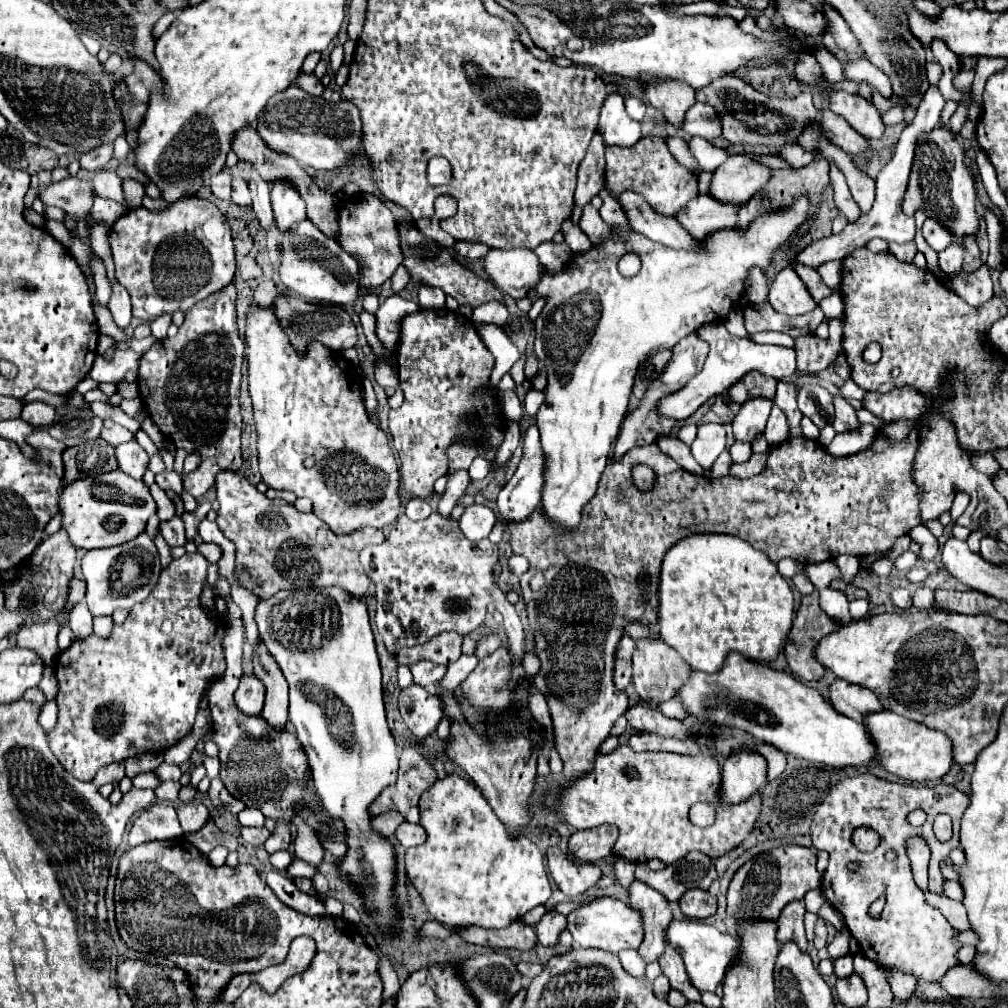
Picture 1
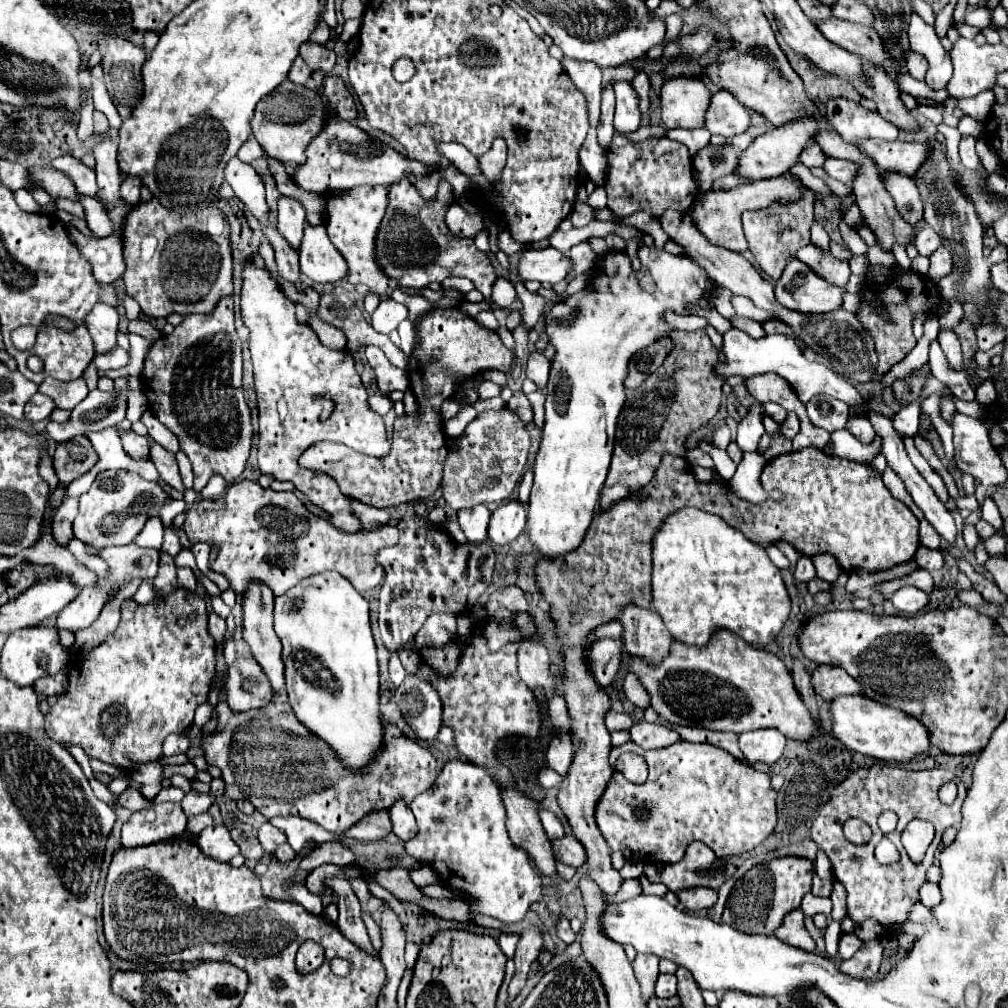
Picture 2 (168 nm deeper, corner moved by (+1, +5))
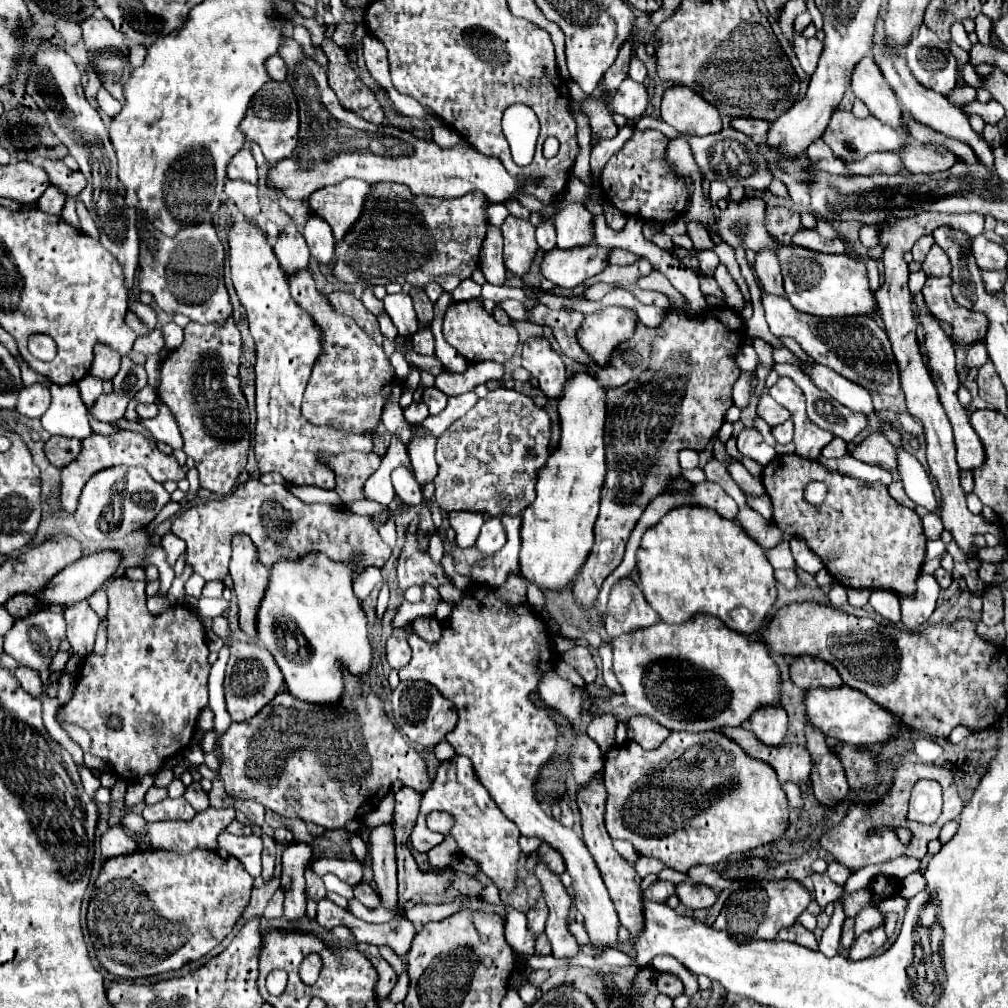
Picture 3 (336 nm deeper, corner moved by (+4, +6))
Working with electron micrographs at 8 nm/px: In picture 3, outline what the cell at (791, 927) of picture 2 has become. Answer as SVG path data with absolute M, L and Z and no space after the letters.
M799 922L797 926L791 926L791 928L783 928L777 936L779 940L787 940L787 942L795 942L795 944L801 944L809 950L817 950L817 940L815 940L815 934L805 930Z

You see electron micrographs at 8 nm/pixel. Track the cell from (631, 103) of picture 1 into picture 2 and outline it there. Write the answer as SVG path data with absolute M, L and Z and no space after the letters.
M638 71L632 79L632 87L634 87L634 91L638 93L638 99L640 99L638 109L640 109L642 115L646 115L648 109L650 109L650 77L648 77L648 73Z

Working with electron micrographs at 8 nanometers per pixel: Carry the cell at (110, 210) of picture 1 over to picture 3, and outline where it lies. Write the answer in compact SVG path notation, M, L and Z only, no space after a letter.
M45 160L43 164L51 186L59 188L59 192L63 192L67 198L77 196L83 188L85 188L85 178L81 172L73 172L69 170L63 160Z

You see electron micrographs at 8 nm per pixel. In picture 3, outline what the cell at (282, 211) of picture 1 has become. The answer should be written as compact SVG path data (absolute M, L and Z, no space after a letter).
M293 222L279 234L275 254L287 274L295 274L299 270L309 268L309 248L305 244L303 234L299 234L299 228Z

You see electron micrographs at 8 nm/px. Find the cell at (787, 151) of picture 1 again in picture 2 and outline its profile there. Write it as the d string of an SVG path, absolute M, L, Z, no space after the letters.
M810 143L802 153L800 153L800 163L806 167L822 167L826 161L826 155L822 155L822 149L818 149L816 143Z

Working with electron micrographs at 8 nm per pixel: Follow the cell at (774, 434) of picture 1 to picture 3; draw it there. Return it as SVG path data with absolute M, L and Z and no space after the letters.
M763 394L757 406L757 416L763 418L771 428L783 424L785 420L789 420L789 410L783 408L781 404L777 404L769 394Z

